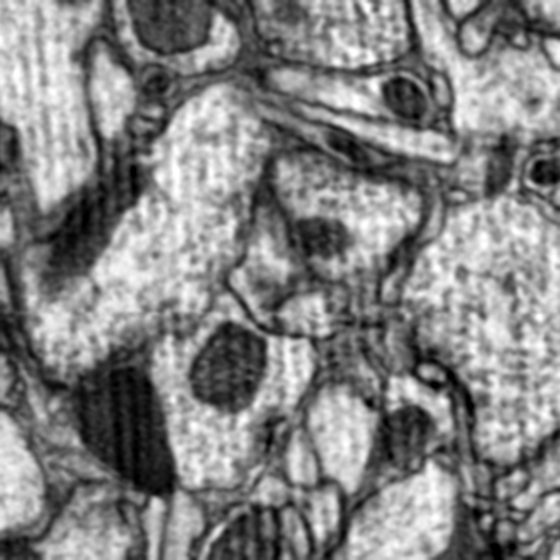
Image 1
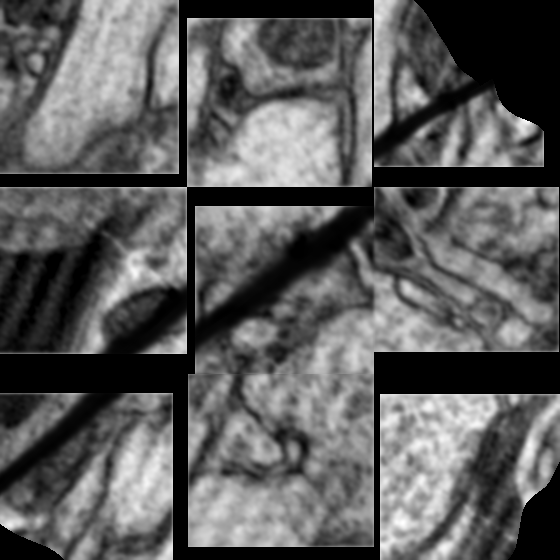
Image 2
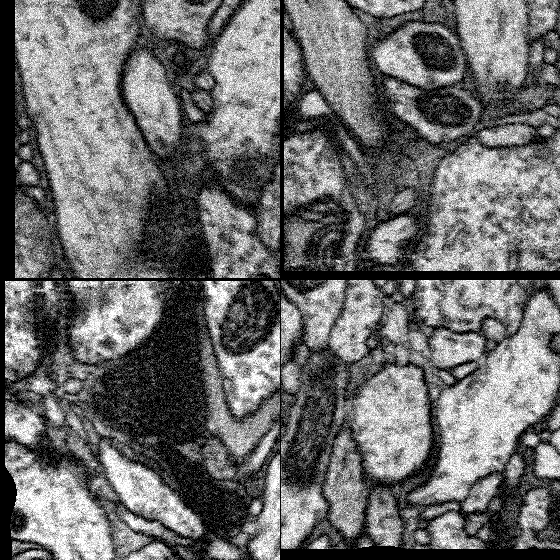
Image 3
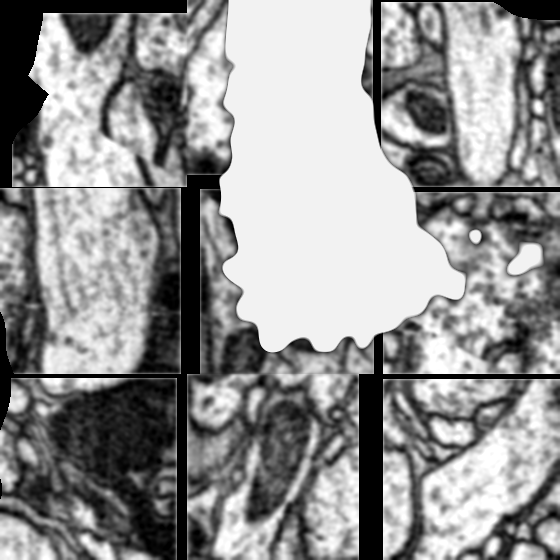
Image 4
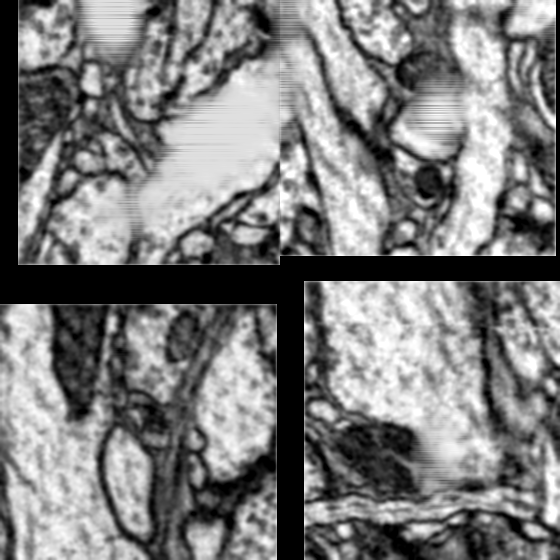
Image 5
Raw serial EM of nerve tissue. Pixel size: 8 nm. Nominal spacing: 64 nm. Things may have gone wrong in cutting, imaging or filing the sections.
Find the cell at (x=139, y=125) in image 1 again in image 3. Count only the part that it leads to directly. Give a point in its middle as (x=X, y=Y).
(x=204, y=102)

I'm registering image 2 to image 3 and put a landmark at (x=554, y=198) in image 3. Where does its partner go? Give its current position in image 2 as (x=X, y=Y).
(x=430, y=421)

